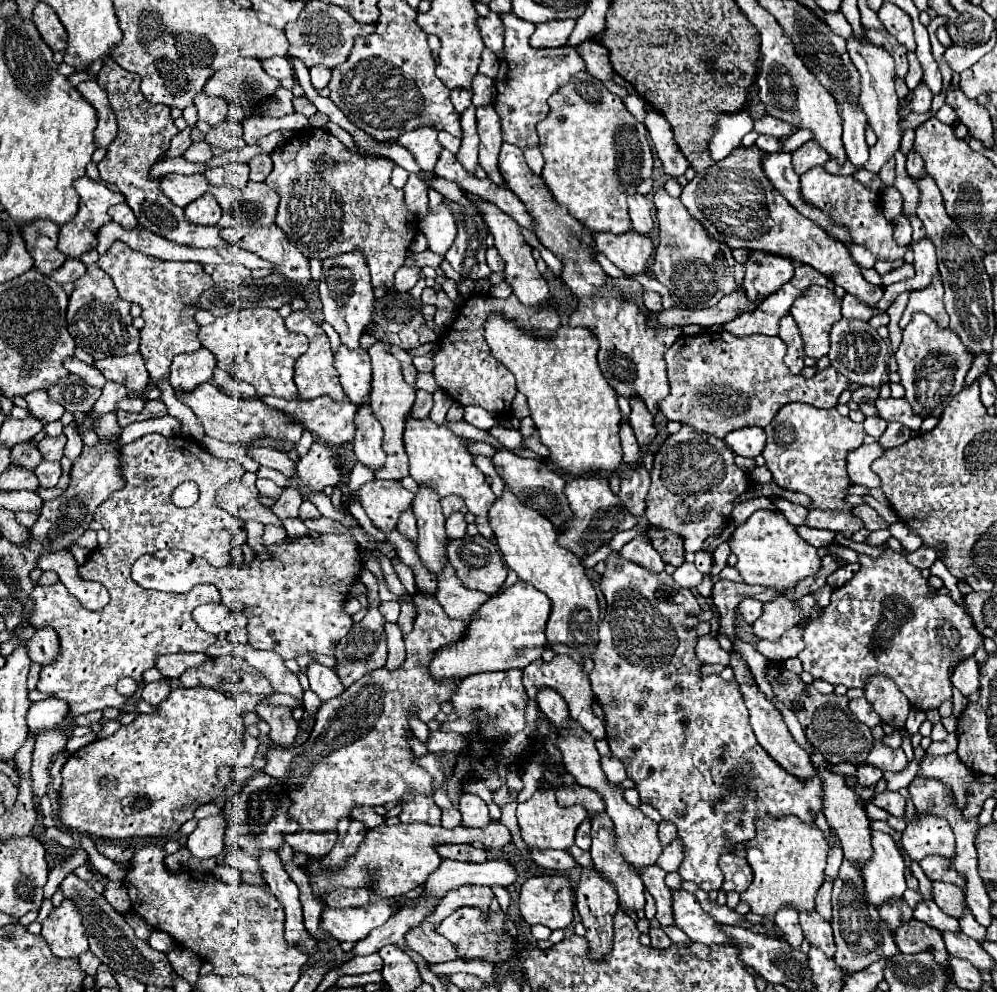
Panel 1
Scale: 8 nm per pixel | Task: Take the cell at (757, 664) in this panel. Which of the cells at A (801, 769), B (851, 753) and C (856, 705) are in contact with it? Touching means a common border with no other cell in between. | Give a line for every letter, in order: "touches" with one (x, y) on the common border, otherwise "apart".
A: touches (752, 674)
B: touches (768, 679)
C: apart

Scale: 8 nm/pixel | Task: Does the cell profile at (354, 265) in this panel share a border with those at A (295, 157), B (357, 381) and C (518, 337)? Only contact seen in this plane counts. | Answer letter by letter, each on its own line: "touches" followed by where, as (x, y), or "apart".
A: touches (364, 258)
B: touches (348, 346)
C: apart

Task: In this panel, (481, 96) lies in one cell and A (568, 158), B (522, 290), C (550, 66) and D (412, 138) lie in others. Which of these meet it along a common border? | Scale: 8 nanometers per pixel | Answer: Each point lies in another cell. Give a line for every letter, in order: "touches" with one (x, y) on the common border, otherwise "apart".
A: apart
B: apart
C: touches (495, 91)
D: apart

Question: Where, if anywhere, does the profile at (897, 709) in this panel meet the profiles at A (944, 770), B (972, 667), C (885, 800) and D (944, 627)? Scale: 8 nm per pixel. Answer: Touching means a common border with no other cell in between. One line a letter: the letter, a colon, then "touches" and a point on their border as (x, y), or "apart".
A: apart
B: apart
C: apart
D: touches (894, 682)

